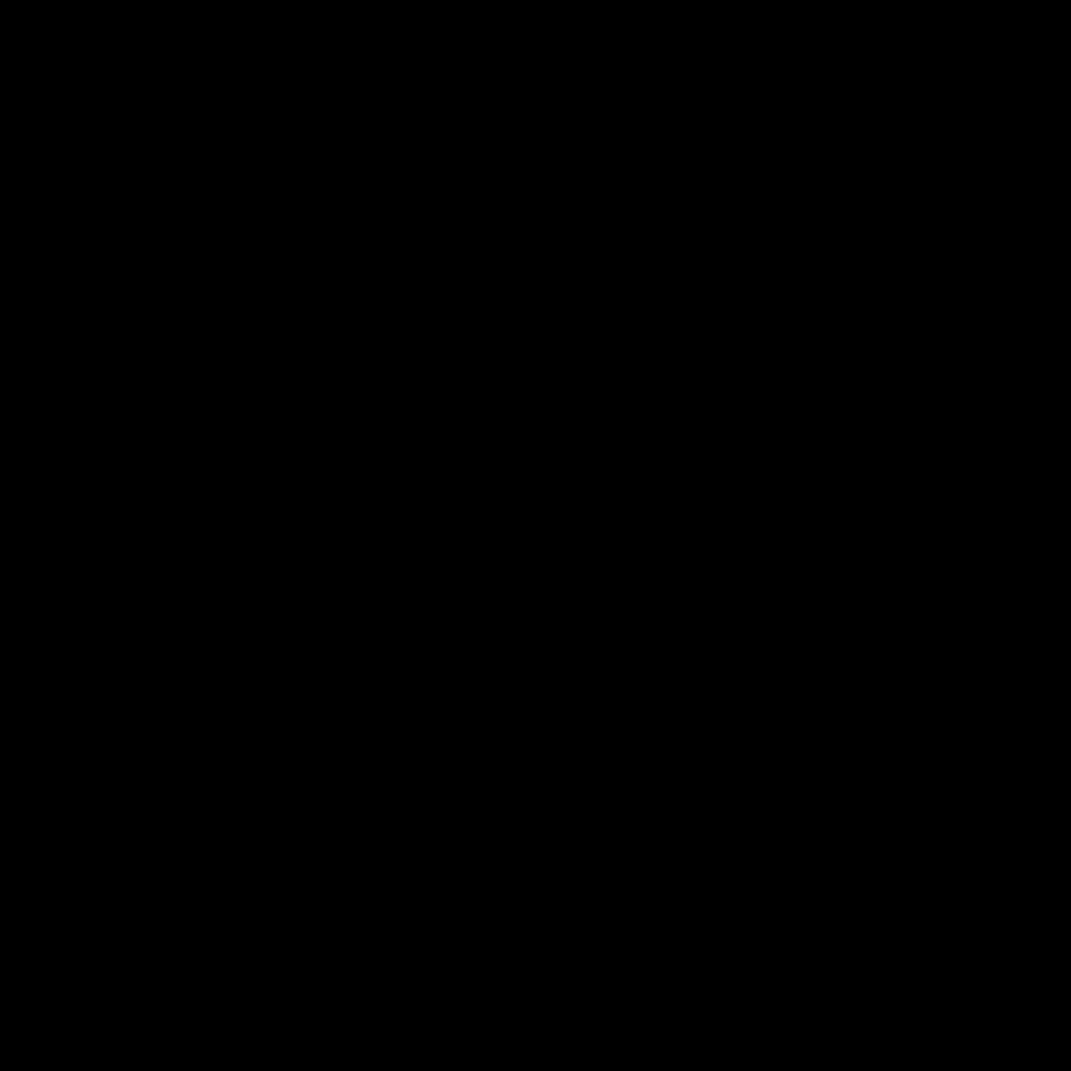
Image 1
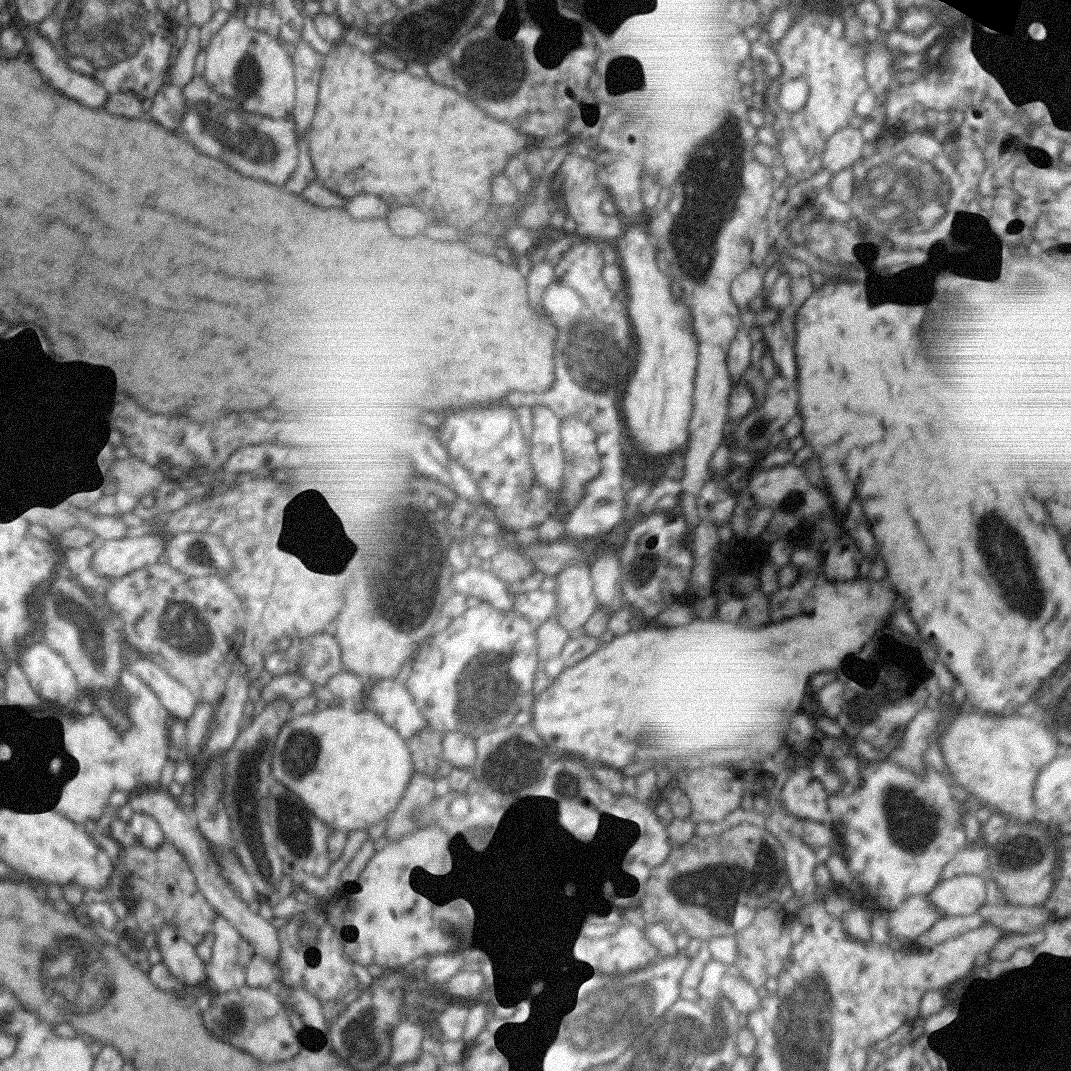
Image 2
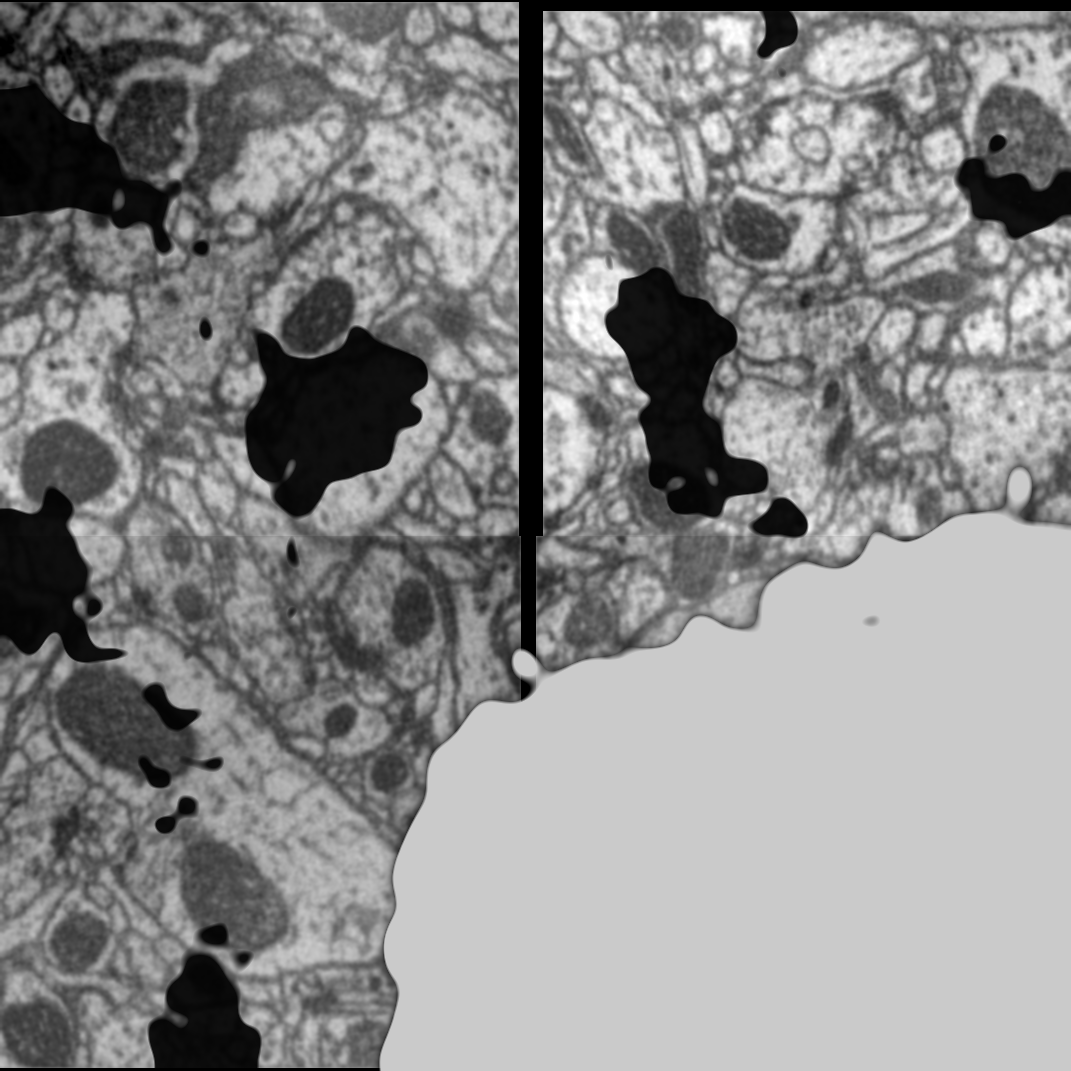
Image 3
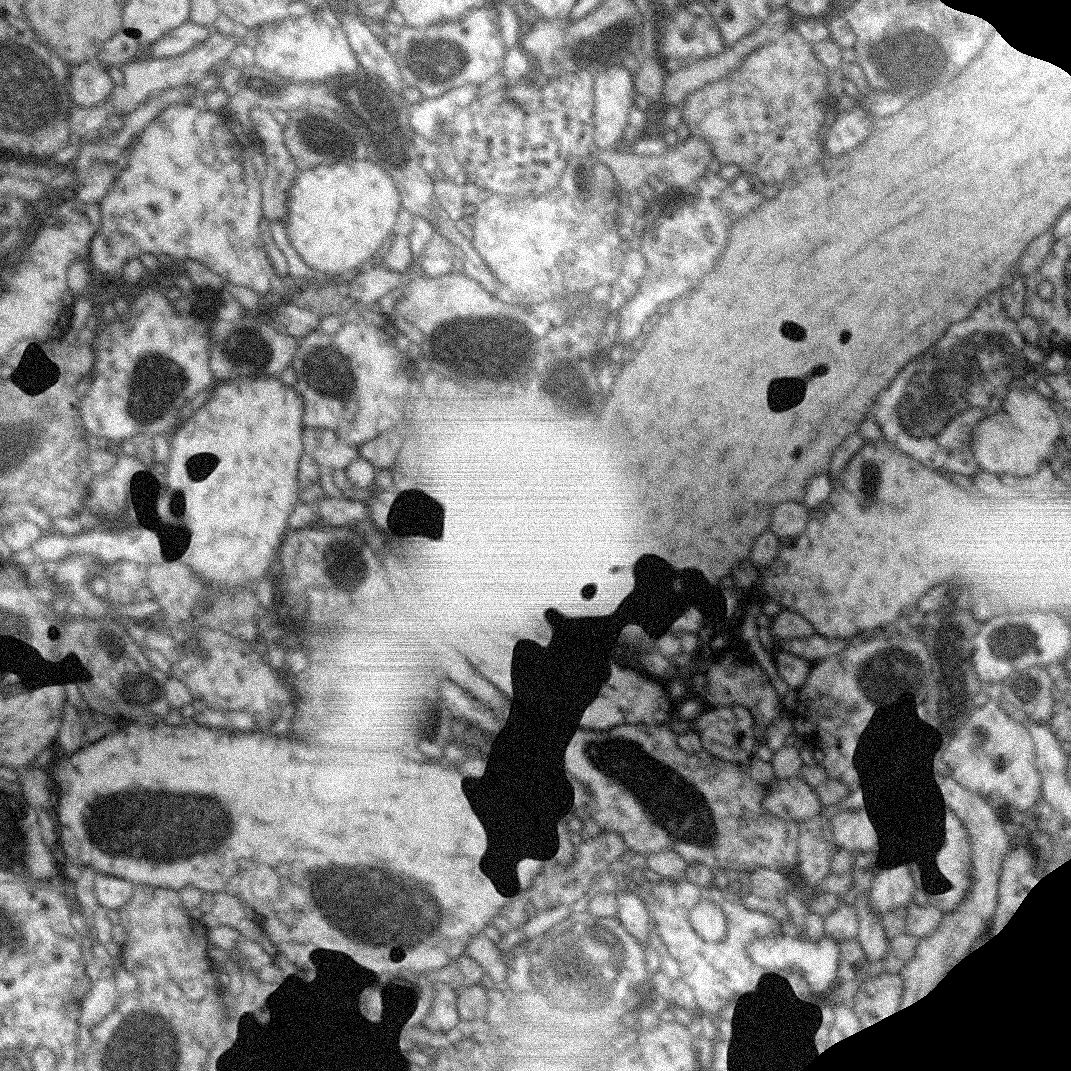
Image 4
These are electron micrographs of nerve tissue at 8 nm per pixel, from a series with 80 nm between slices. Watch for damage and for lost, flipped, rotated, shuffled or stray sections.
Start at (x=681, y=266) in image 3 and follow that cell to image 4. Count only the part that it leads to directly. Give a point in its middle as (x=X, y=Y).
(x=362, y=97)

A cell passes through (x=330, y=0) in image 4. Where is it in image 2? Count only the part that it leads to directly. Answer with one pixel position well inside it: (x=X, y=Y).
(x=161, y=886)

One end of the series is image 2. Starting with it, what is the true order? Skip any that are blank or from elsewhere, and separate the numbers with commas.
2, 4, 3

